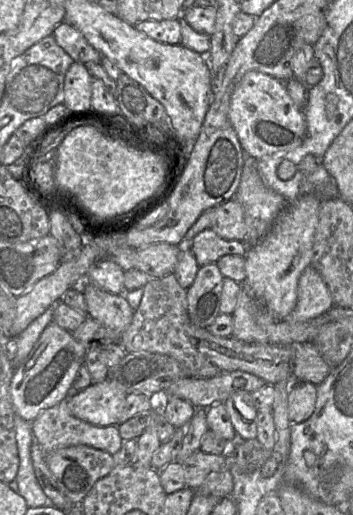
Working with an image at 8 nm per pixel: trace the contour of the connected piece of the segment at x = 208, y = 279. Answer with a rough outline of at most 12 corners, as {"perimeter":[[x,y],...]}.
{"perimeter":[[216,263],[199,267],[187,289],[194,325],[220,313],[223,278]]}

